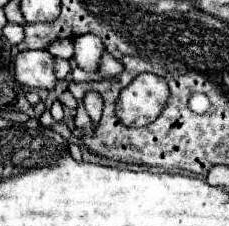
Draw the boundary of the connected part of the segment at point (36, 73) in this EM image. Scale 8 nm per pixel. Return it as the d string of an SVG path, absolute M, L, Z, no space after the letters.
M28 50L16 56L16 80L30 88L52 90L58 84L54 56L48 50Z

